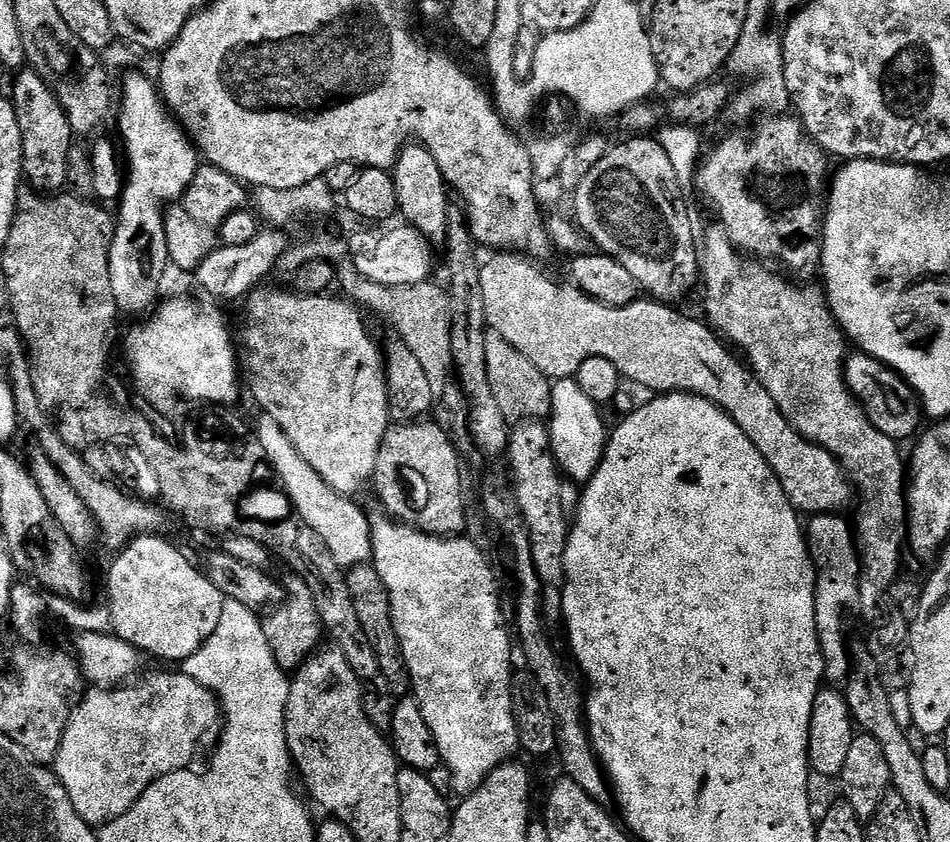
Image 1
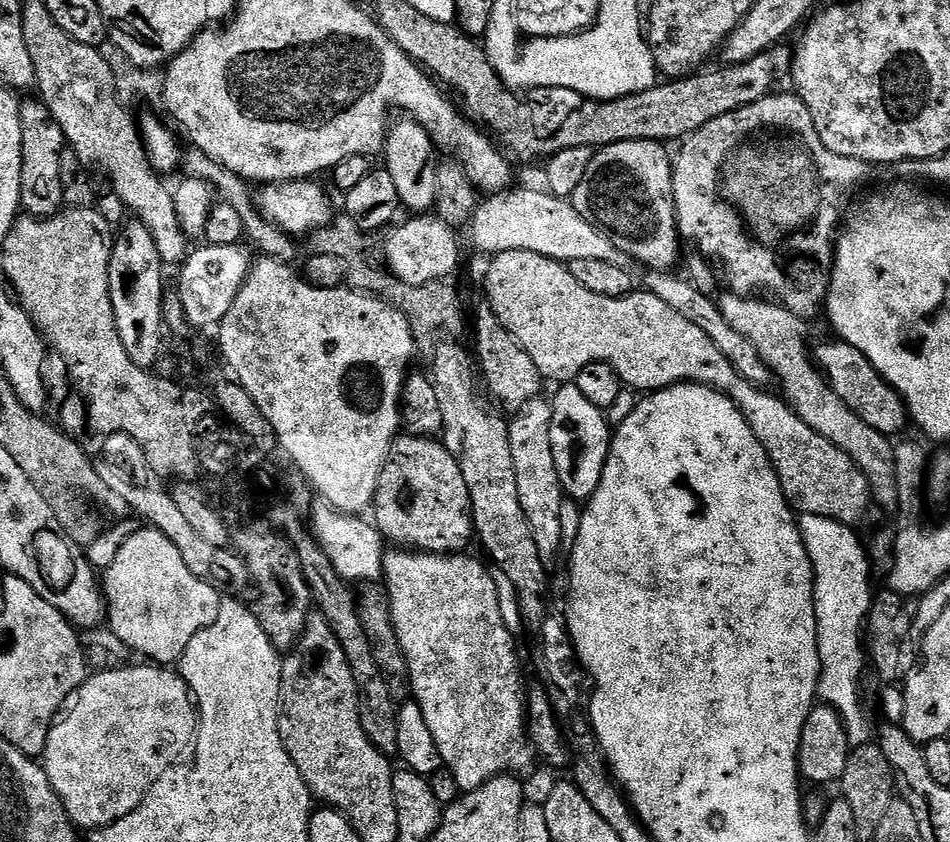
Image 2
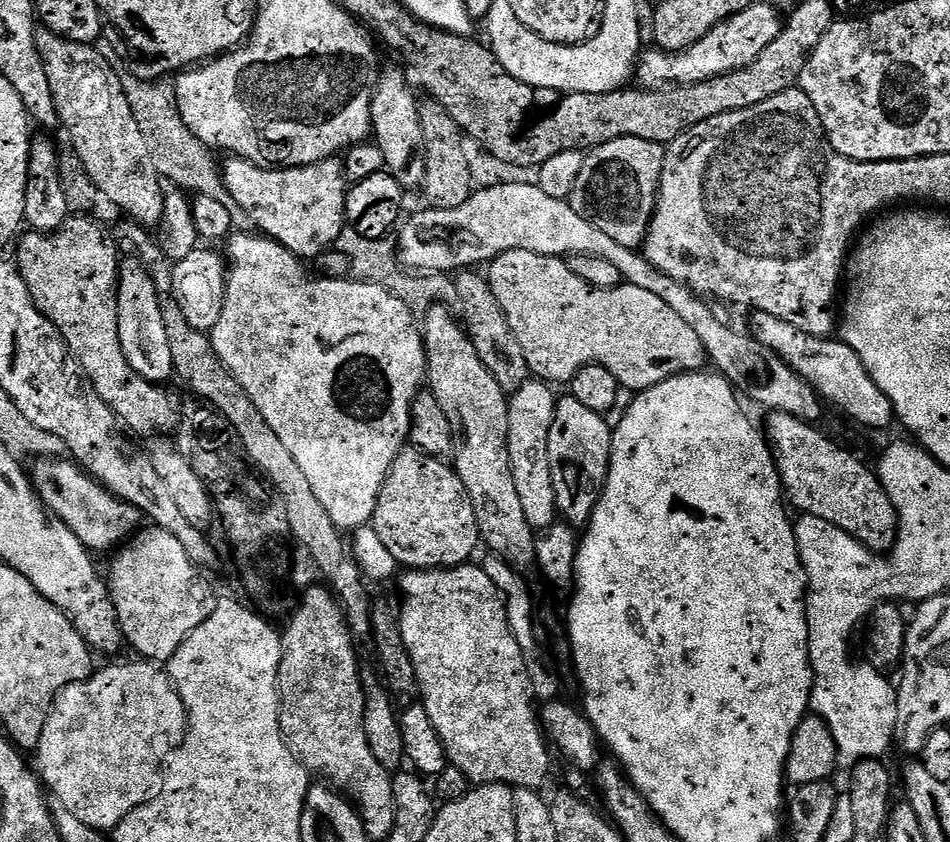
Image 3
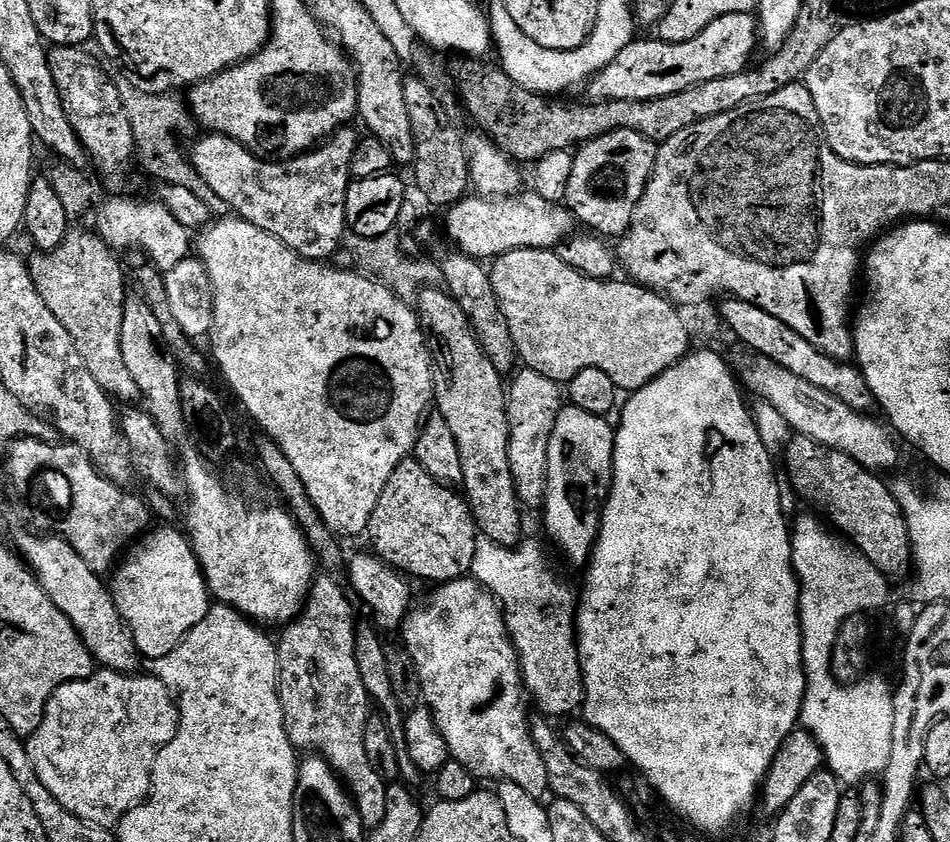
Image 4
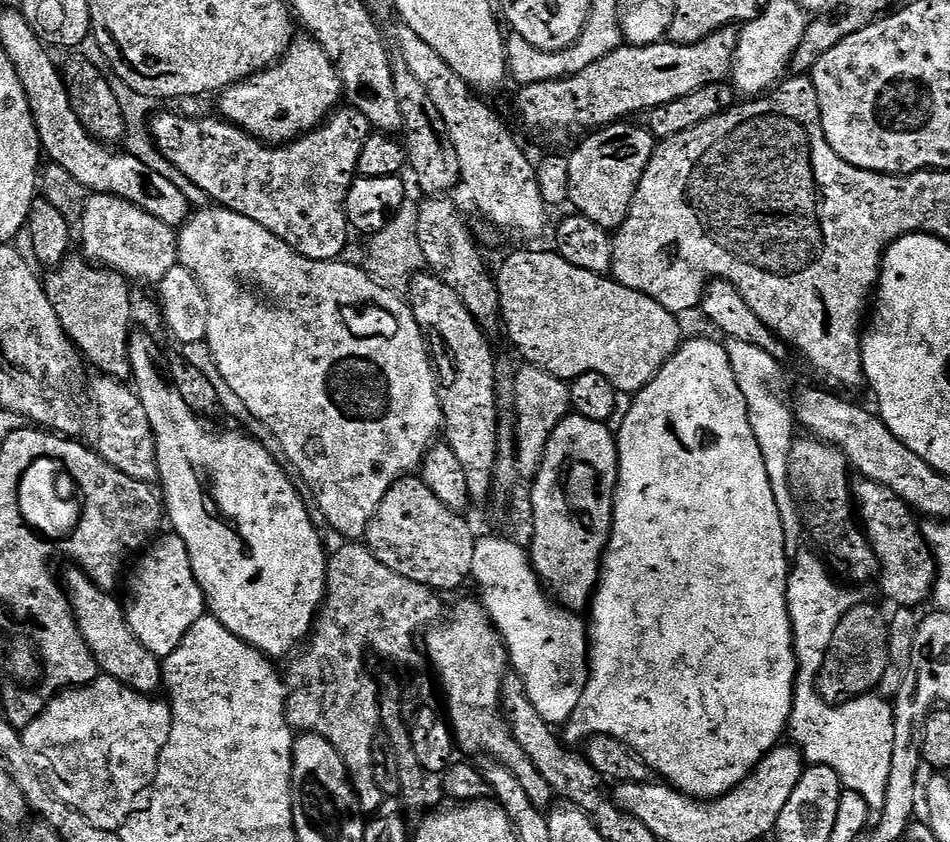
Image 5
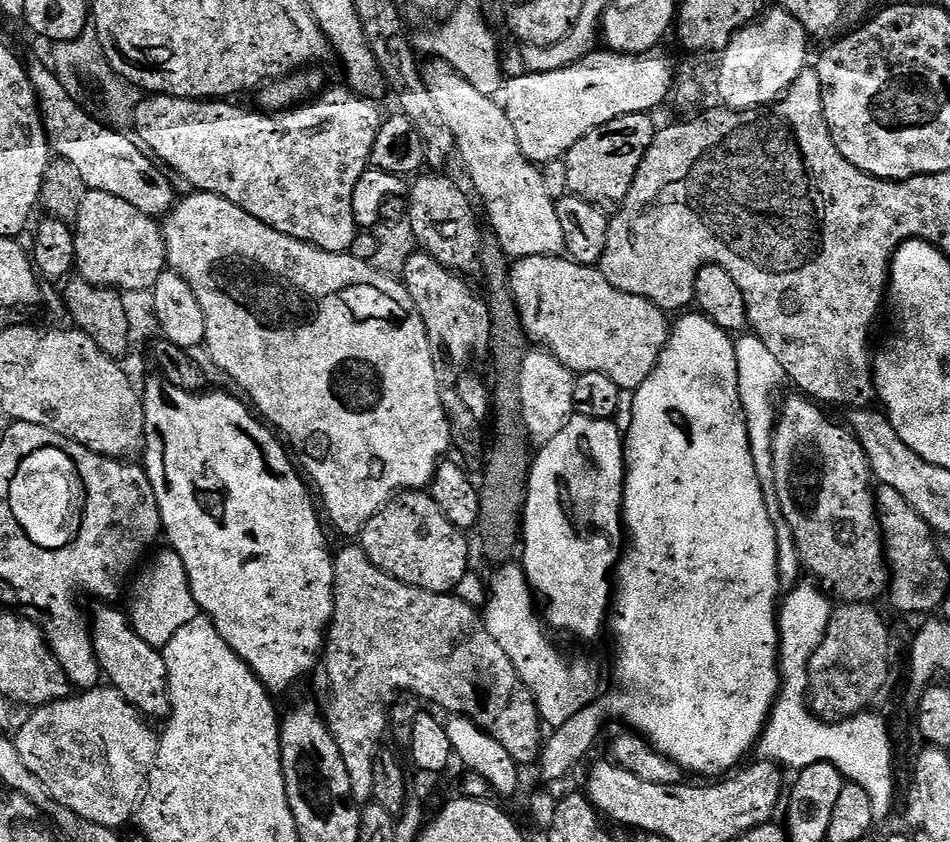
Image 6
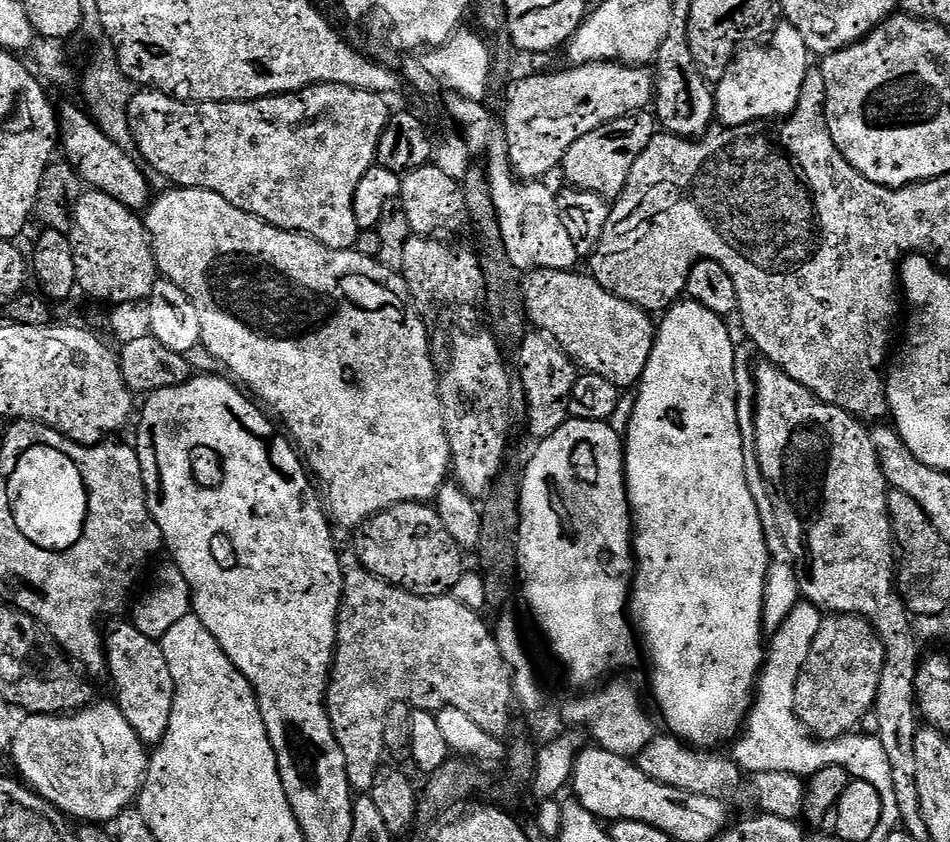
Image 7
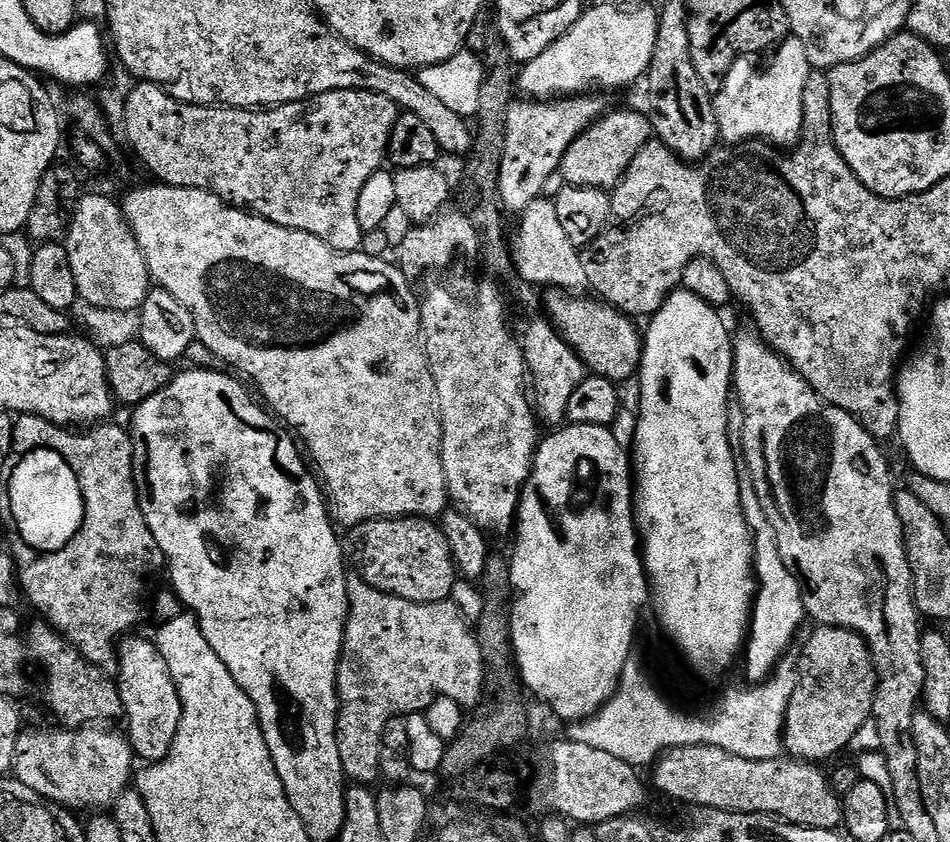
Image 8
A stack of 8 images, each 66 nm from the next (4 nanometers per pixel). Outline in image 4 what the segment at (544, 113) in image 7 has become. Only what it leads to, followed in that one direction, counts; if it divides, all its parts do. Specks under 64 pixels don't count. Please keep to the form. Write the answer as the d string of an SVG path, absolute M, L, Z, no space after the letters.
M731 12L710 22L690 42L674 44L656 38L640 39L633 40L610 66L592 77L587 88L593 101L653 100L681 93L716 78L733 77L749 67L748 60L758 48L758 20L748 12Z

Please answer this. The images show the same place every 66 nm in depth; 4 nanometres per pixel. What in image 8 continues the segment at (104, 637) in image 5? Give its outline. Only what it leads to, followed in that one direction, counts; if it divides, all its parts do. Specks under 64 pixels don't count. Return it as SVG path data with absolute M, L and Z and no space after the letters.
M129 634L121 639L118 645L120 674L118 683L120 697L124 707L123 719L128 720L126 735L133 753L144 762L164 760L174 742L178 722L182 716L182 702L166 666L166 658L156 649L151 639L143 640L140 634Z

